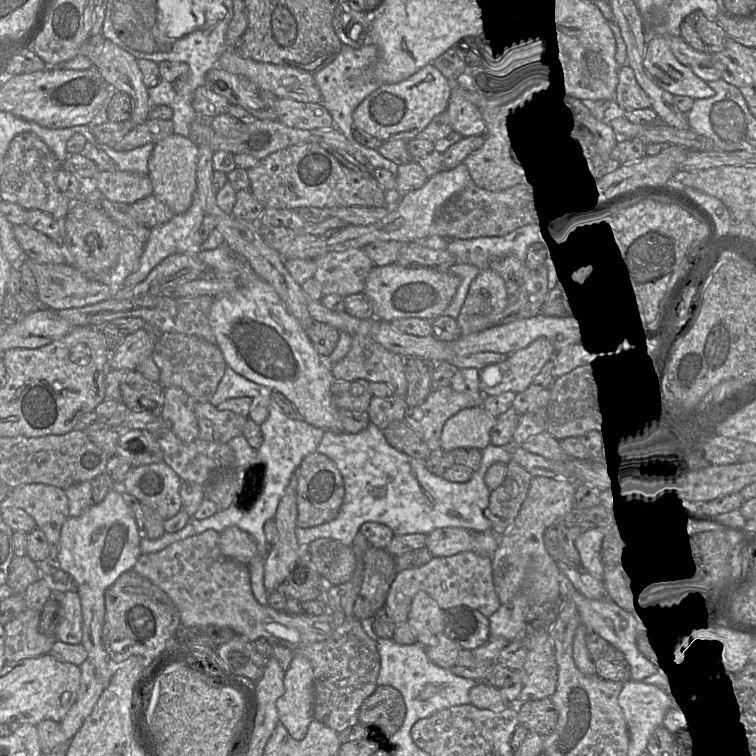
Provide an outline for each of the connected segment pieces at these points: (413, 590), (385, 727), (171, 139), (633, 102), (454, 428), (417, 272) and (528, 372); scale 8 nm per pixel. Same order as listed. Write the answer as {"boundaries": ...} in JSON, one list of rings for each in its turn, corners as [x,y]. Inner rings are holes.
{"boundaries":[[[[474,551],[460,552],[452,556],[433,557],[431,561],[420,567],[398,572],[385,601],[387,614],[396,624],[407,621],[411,602],[419,591],[430,595],[443,611],[466,606],[480,611],[489,618],[501,606],[494,588],[491,558]]],[[[377,685],[360,707],[358,721],[367,727],[373,727],[372,731],[390,743],[389,738],[400,729],[405,715],[406,704],[402,694],[392,686]]],[[[172,134],[155,144],[148,161],[148,175],[153,185],[153,195],[174,214],[186,212],[197,189],[197,164],[199,147],[190,137]]],[[[621,65],[618,70],[615,104],[618,111],[644,109],[651,107],[651,100],[638,84],[633,69]]],[[[482,405],[461,410],[445,422],[441,433],[441,449],[446,452],[457,448],[477,448],[482,451],[491,443],[491,431],[495,422],[496,418]]],[[[395,263],[375,266],[366,279],[363,293],[371,301],[376,319],[385,322],[401,318],[433,320],[443,315],[460,284],[460,277],[448,270],[402,267]]],[[[540,337],[526,348],[508,355],[503,362],[478,369],[479,388],[484,396],[528,389],[542,367],[556,354],[550,340]]]]}

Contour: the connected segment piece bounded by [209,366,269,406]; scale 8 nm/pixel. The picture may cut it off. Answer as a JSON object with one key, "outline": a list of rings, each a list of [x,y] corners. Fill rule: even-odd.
{"outline":[[[227,366],[223,377],[209,402],[212,405],[217,406],[230,398],[259,398],[266,395],[269,395],[269,391],[265,387],[246,379]]]}

